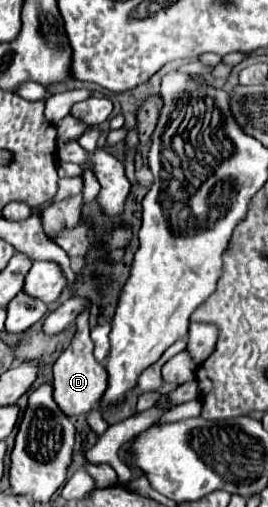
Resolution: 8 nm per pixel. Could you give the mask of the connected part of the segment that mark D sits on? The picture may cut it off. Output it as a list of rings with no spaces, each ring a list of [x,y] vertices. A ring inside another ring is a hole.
[[[89,306],[81,310],[75,320],[77,332],[69,348],[57,358],[53,366],[53,398],[65,416],[79,416],[87,414],[103,396],[107,388],[107,372],[101,362],[93,356],[93,342],[89,338]]]

